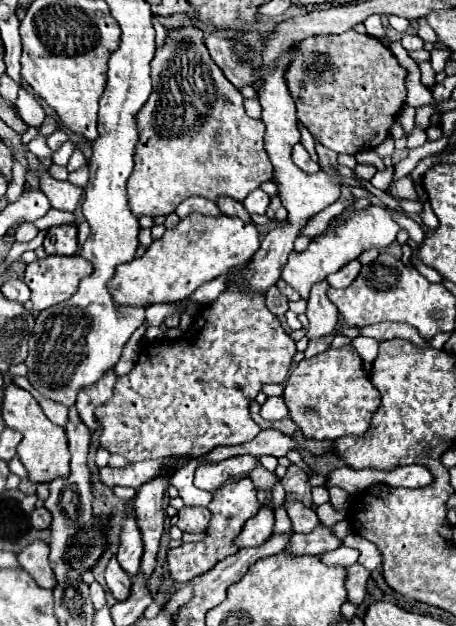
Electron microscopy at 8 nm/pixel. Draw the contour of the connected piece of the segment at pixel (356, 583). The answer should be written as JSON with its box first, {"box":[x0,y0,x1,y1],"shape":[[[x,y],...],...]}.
{"box":[346,563,370,603],"shape":[[[360,563],[352,565],[346,569],[346,591],[348,591],[348,599],[352,603],[362,603],[364,595],[366,595],[366,581],[370,577],[370,571],[366,567],[362,567]]]}

